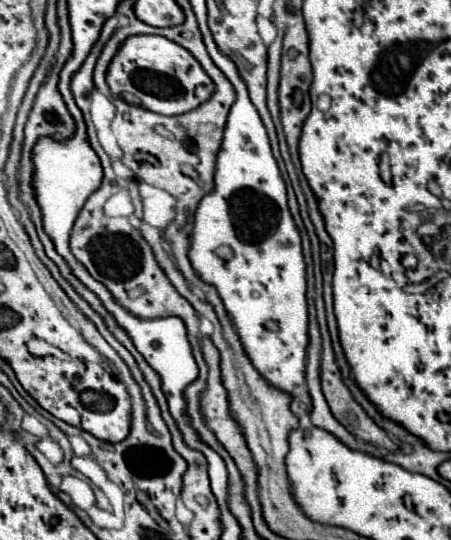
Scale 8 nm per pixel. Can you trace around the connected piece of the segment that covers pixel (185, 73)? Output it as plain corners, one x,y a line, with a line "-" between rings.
160,35
128,37
108,69
108,85
114,95
132,99
160,115
182,115
200,107
214,93
214,81
202,71
196,57
182,45

